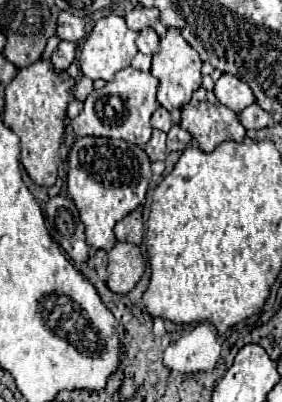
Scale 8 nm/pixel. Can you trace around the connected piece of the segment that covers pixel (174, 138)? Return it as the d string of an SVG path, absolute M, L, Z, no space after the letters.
M172 125L172 129L168 131L168 151L182 151L190 145L192 135L188 131L184 131L180 125Z

